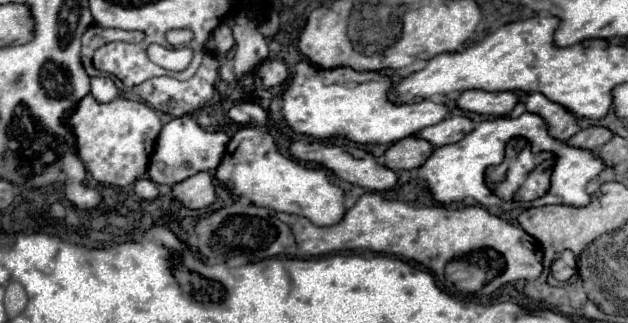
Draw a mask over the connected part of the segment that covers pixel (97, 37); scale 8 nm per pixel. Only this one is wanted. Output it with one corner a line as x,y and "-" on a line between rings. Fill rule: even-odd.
90,26
84,36
82,36
82,64
90,76
96,76
96,70
92,68
92,54
96,52
98,44
108,44
108,42
136,42
136,32
126,32
126,30
112,30
112,28
100,28
100,26

